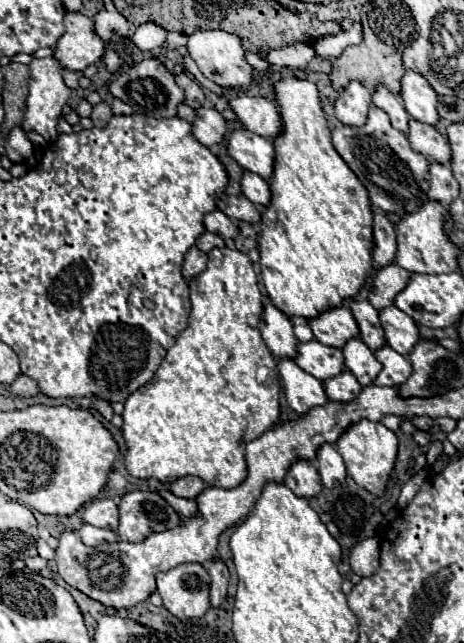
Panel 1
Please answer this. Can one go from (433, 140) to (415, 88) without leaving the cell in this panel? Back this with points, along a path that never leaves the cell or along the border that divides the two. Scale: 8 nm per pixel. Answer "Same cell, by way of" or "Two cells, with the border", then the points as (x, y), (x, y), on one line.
Two cells, with the border (411, 119), (417, 120), (418, 122), (423, 122), (424, 124), (429, 124), (430, 126), (438, 127)

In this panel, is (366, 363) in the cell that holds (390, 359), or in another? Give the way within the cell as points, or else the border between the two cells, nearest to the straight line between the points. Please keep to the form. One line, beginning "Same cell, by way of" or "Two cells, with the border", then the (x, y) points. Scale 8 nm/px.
Two cells, with the border (374, 352), (376, 360), (382, 364), (382, 371), (378, 374), (374, 383)

